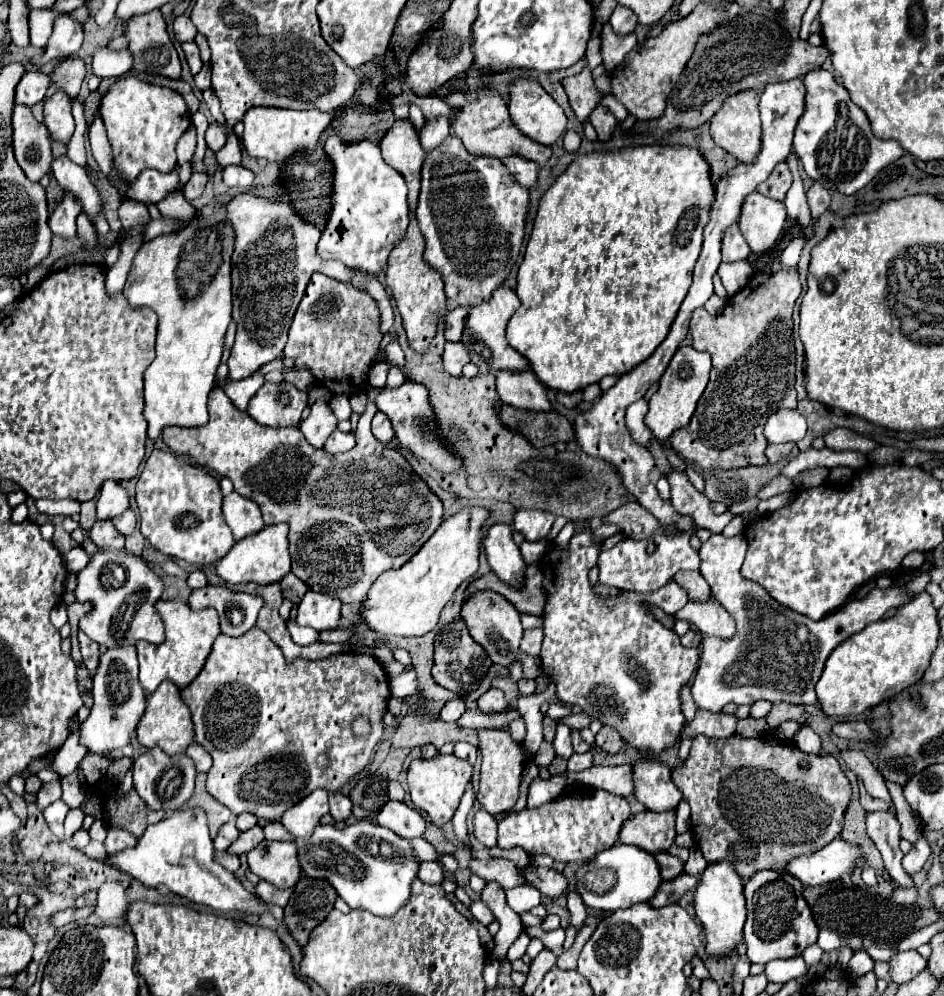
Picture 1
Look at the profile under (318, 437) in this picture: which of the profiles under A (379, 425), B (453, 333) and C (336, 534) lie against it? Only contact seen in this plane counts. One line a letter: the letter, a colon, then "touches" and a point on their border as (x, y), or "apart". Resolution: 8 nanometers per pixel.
A: apart
B: apart
C: touches (307, 441)

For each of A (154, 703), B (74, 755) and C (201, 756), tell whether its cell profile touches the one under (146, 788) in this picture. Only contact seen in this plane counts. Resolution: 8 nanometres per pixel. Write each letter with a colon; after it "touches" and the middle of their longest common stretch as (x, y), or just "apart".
A: touches (164, 751)
B: apart
C: touches (192, 761)

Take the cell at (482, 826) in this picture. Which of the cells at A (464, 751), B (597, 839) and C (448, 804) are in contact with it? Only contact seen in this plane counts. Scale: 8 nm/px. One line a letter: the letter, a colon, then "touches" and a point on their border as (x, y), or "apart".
A: apart
B: touches (497, 834)
C: apart

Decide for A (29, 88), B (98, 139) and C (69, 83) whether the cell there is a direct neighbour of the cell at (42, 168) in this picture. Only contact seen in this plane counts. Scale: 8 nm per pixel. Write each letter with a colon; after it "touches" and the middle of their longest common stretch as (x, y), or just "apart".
A: touches (23, 104)
B: apart
C: apart

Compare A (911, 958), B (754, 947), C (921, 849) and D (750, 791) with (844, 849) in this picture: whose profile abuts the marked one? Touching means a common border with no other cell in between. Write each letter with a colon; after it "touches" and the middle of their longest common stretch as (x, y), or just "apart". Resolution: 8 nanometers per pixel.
A: apart
B: touches (794, 877)
C: apart
D: touches (807, 853)

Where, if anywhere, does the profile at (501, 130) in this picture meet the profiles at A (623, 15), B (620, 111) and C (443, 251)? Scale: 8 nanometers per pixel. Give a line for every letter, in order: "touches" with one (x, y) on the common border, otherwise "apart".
A: apart
B: apart
C: touches (471, 152)

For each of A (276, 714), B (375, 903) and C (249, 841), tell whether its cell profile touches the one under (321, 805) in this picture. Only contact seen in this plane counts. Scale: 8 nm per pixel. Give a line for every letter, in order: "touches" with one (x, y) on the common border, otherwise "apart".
A: touches (302, 799)
B: touches (310, 834)
C: apart

